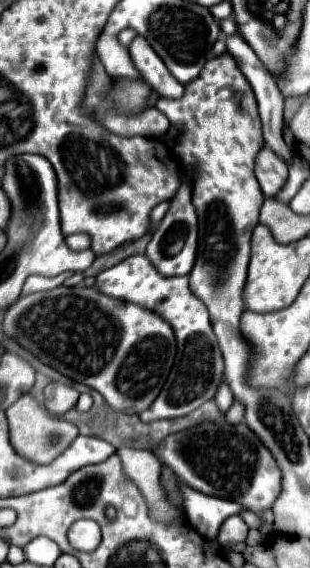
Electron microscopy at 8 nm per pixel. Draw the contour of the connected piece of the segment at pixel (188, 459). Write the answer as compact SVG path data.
M202 421L200 425L194 425L186 431L168 435L158 447L152 449L152 453L164 465L174 469L174 473L188 487L206 495L210 493L210 487L218 487L218 497L236 501L252 511L260 519L260 533L266 543L272 543L274 537L282 535L264 519L264 511L274 505L280 493L280 469L274 465L270 451L266 451L266 447L258 441L258 437L254 437L250 429L246 429L244 423L234 427L226 421Z

